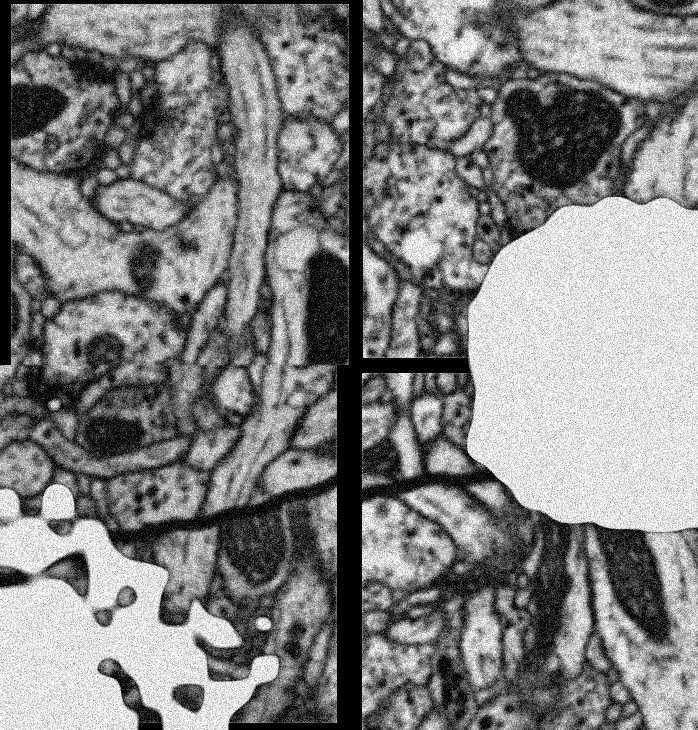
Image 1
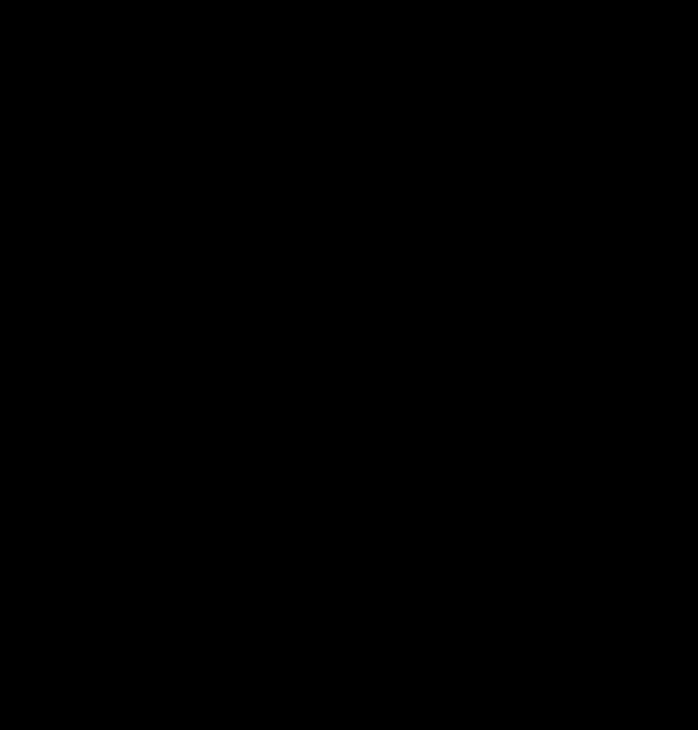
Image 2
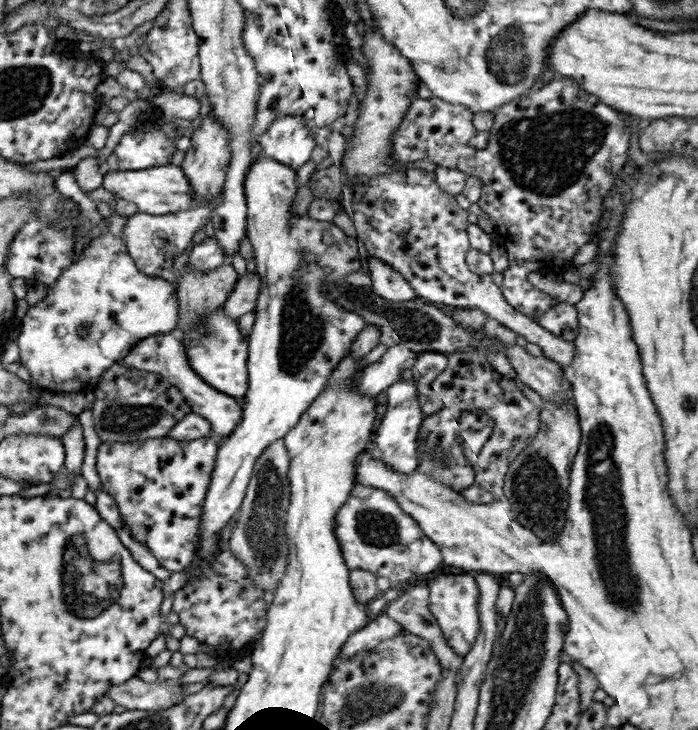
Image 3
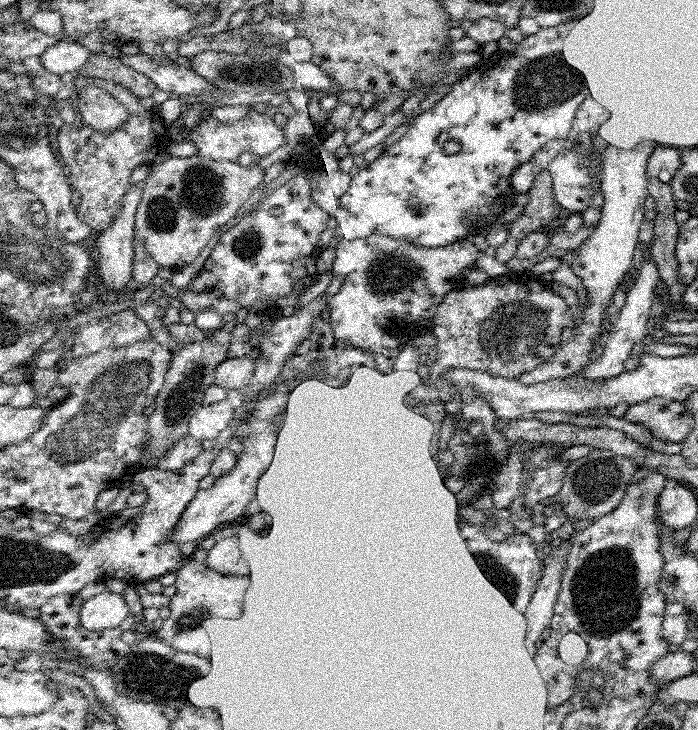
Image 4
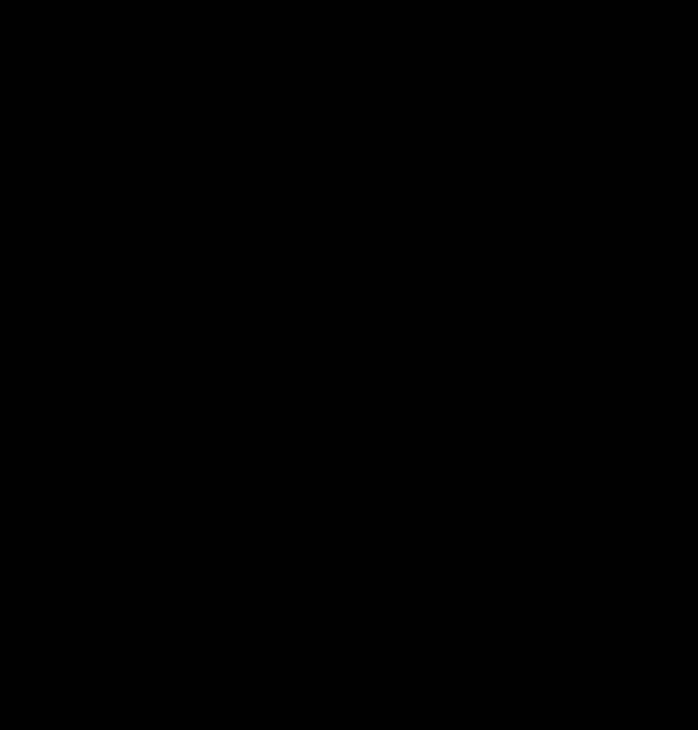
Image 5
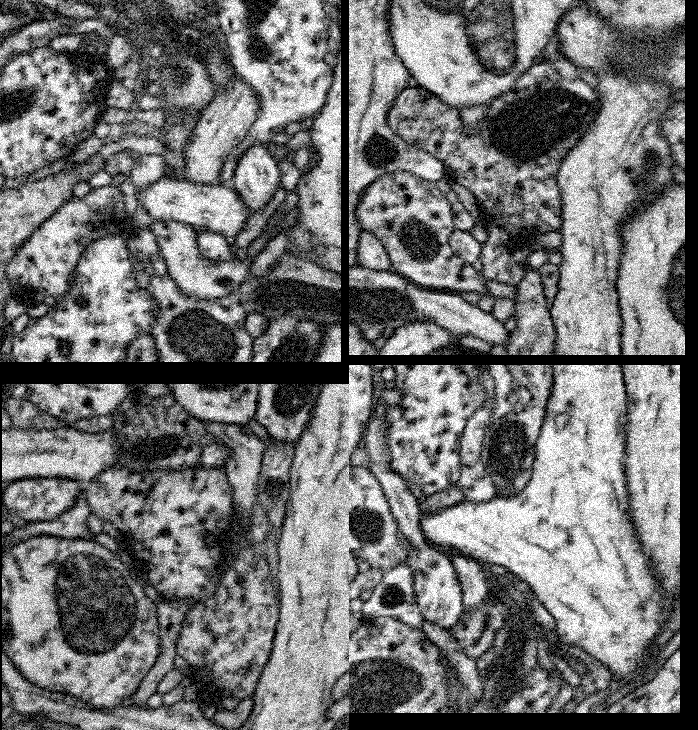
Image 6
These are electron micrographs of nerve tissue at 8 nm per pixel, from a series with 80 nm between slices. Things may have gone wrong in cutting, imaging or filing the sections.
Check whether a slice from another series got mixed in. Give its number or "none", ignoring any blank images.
4

